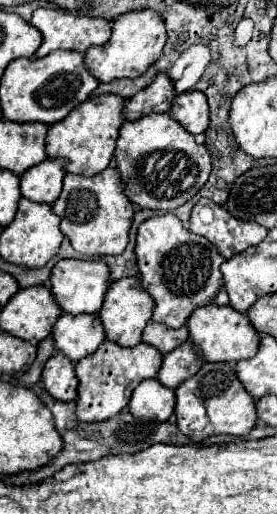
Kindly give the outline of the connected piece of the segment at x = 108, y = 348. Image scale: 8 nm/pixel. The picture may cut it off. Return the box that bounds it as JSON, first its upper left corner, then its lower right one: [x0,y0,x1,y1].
[75,341,163,423]

